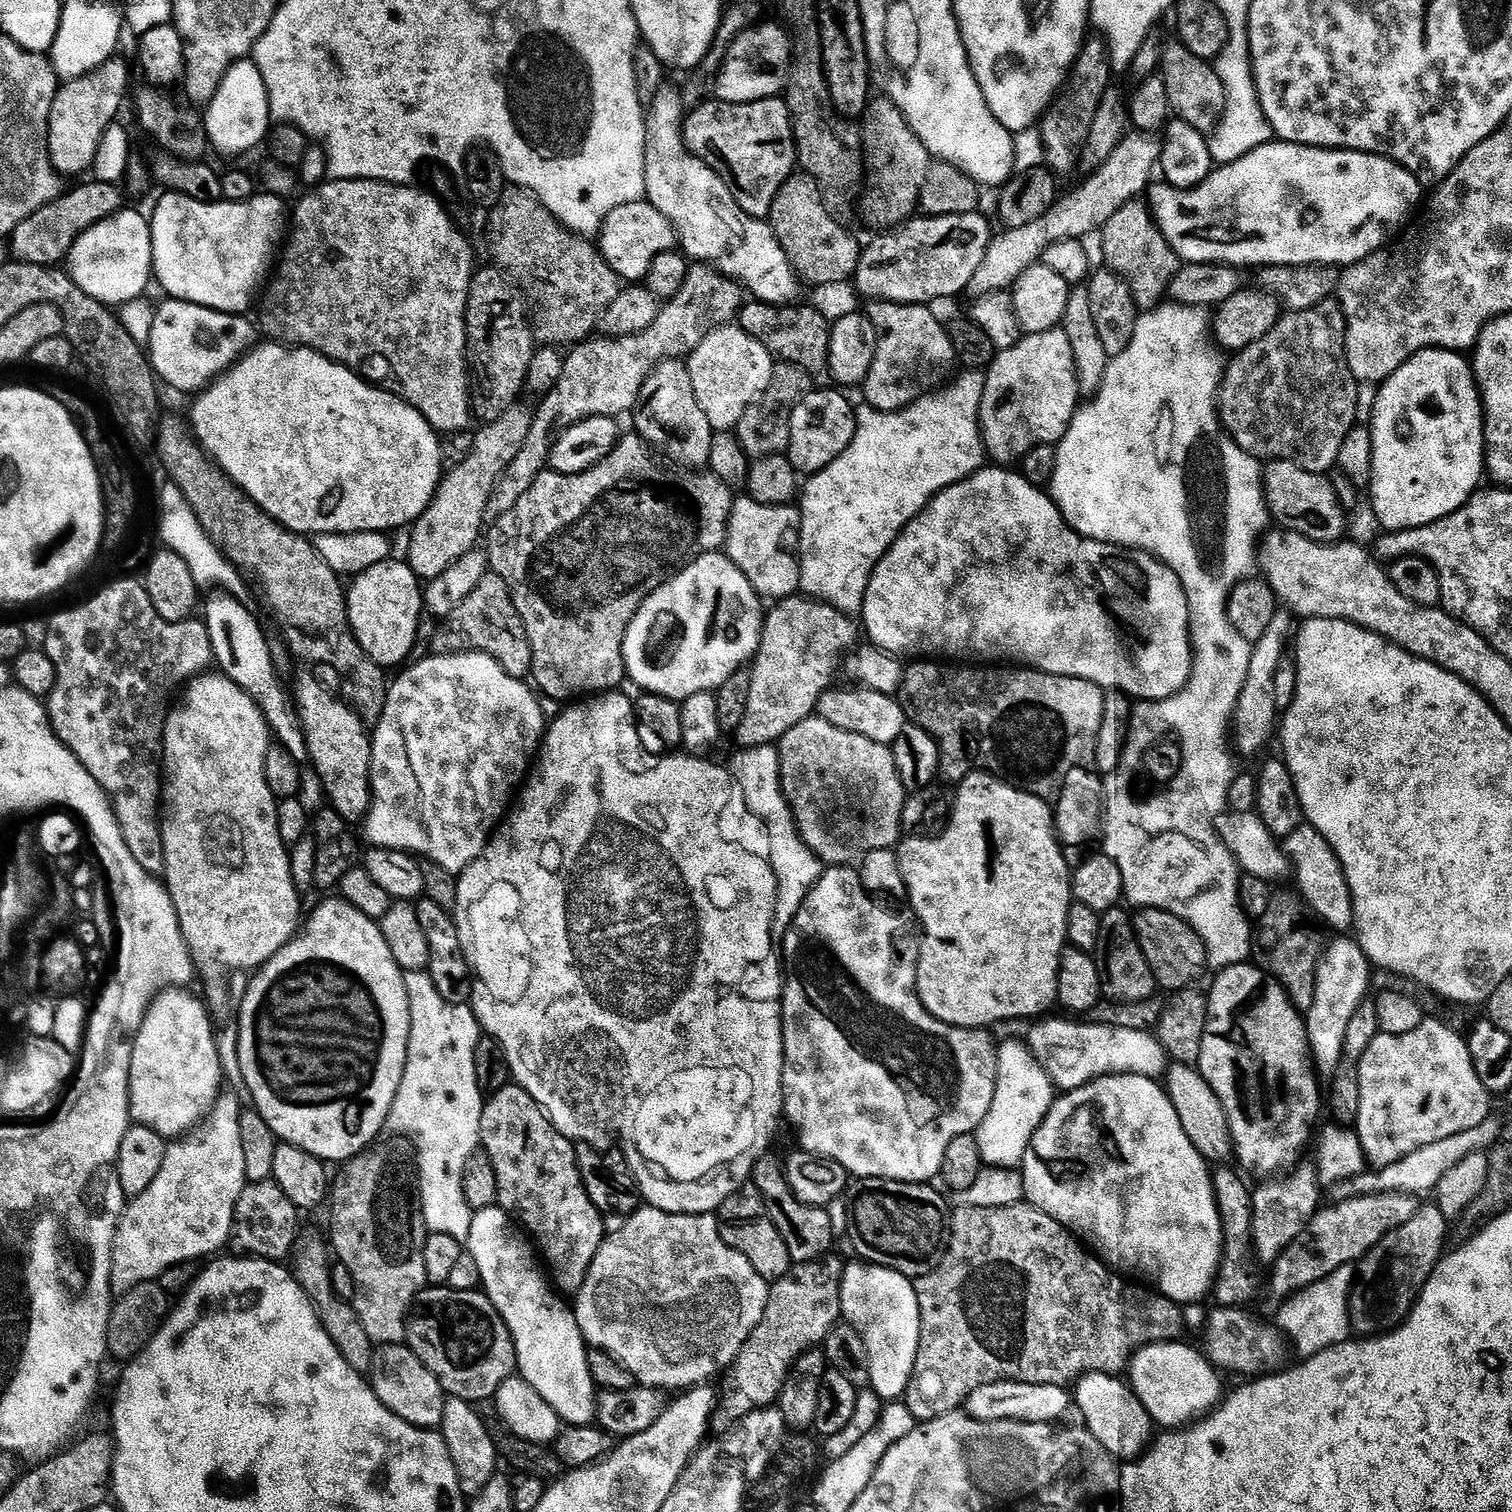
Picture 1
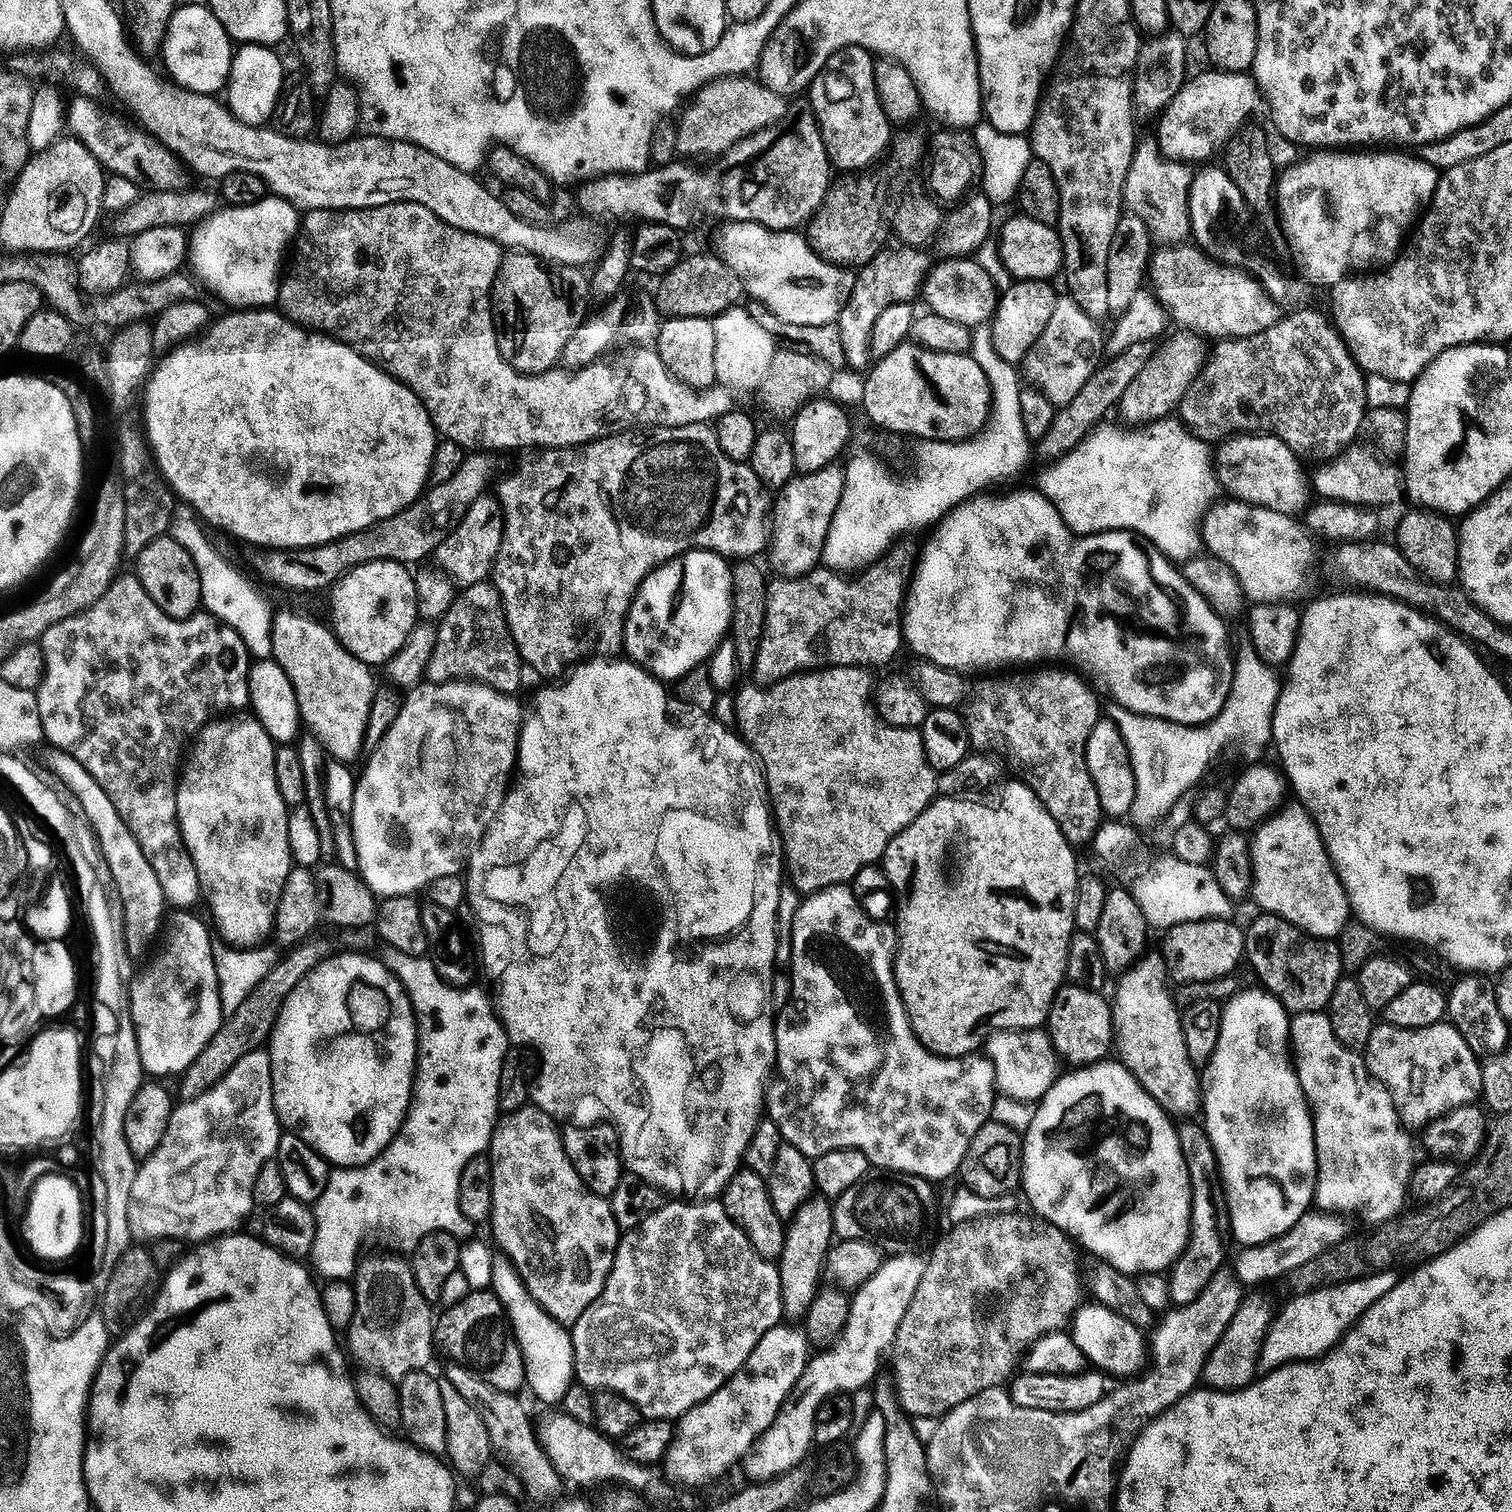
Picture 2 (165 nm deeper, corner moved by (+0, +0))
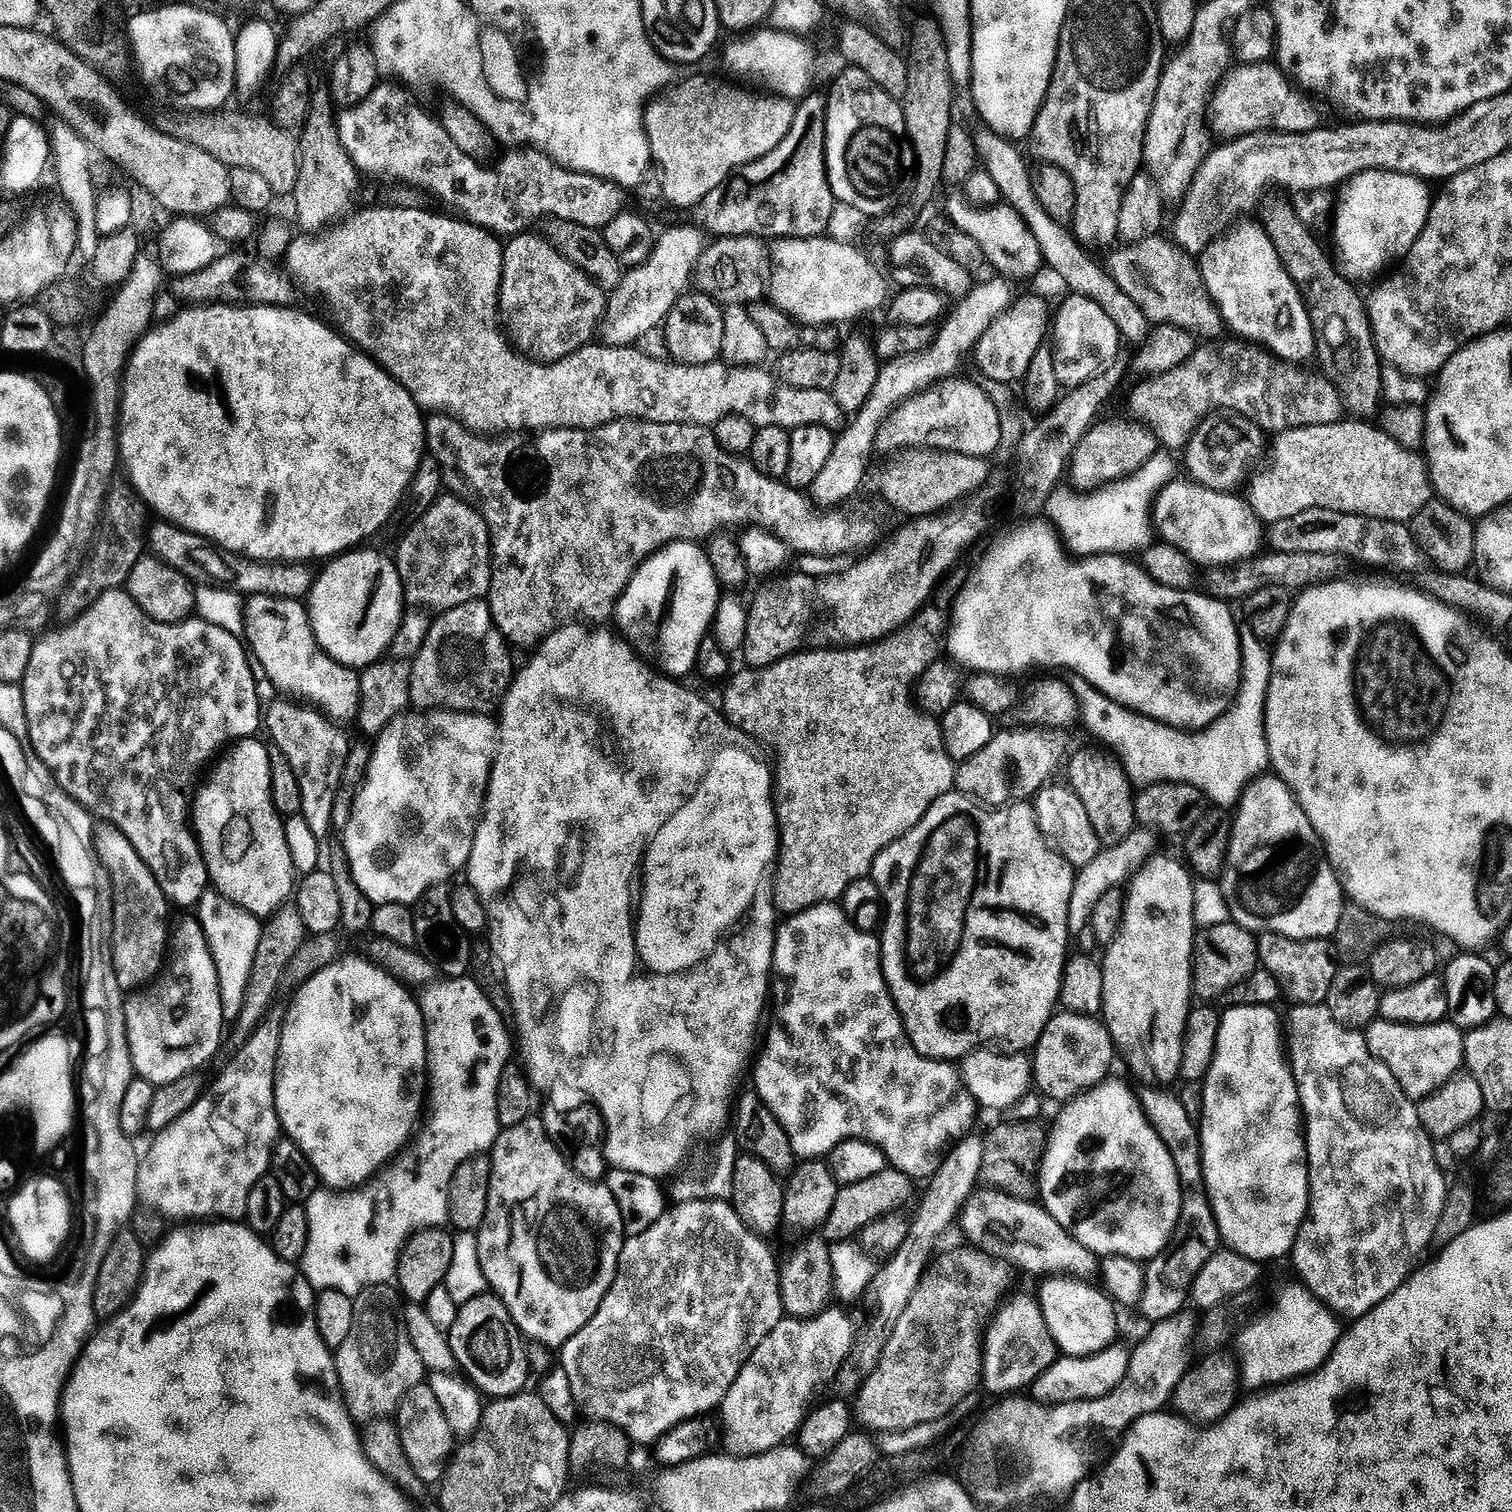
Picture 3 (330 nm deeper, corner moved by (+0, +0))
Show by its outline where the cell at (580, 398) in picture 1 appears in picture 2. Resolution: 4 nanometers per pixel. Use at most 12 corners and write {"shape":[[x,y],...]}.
{"shape":[[495,495],[470,506],[434,553],[457,585],[492,575],[503,537]]}

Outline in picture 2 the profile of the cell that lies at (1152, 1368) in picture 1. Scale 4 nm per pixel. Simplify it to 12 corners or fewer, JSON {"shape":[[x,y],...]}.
{"shape":[[1081,1307],[1070,1335],[1109,1377],[1139,1377],[1145,1333],[1118,1313]]}

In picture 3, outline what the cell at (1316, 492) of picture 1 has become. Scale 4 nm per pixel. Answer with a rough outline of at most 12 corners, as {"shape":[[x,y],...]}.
{"shape":[[1245,416],[1205,419],[1183,449],[1187,475],[1236,490],[1265,451]]}

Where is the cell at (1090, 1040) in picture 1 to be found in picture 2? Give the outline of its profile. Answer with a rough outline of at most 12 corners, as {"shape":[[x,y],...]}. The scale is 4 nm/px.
{"shape":[[1045,1029],[991,1034],[997,1089],[1036,1104],[1062,1074]]}

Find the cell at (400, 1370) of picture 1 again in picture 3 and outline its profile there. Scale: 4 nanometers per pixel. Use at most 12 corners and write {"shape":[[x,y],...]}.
{"shape":[[431,1383],[402,1398],[394,1423],[426,1486],[439,1485],[454,1433]]}

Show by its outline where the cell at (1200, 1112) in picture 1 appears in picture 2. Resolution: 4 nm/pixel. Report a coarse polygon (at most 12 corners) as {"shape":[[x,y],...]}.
{"shape":[[1119,977],[1119,1063],[1173,1118],[1202,1112],[1202,1076],[1165,977]]}

